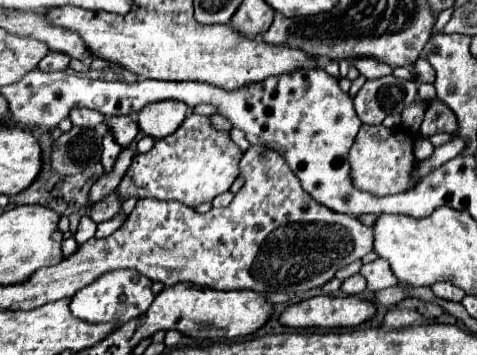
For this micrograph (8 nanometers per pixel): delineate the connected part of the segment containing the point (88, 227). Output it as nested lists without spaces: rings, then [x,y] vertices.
[[[83,216],[83,218],[79,220],[79,228],[77,228],[77,232],[75,232],[77,244],[83,244],[83,242],[87,242],[89,238],[93,238],[93,236],[95,236],[95,228],[97,228],[97,224],[95,224],[89,216]]]

